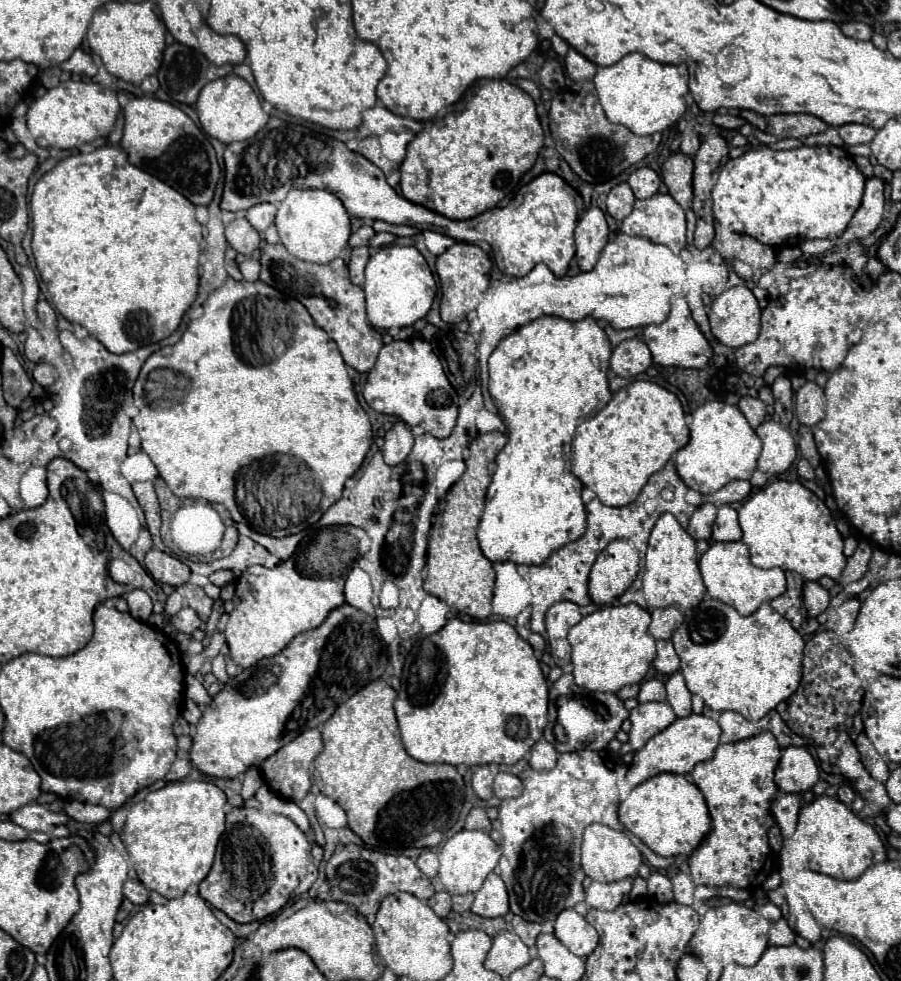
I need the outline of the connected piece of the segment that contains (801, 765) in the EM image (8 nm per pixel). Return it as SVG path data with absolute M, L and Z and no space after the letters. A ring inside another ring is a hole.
M785 747L777 773L775 785L785 793L805 793L819 781L819 767L813 755L805 747Z

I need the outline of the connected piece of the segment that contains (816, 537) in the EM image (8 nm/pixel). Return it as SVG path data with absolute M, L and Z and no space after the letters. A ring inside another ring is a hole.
M778 479L753 491L739 509L739 525L755 567L791 569L809 581L823 575L839 581L845 567L843 537L825 503L817 503L815 493L801 483Z

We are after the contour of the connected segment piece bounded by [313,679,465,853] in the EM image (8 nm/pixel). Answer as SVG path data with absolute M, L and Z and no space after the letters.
M375 679L361 687L355 695L351 695L351 699L347 699L347 703L341 703L335 709L335 715L331 715L327 723L321 725L325 747L313 761L313 781L319 791L345 809L349 817L349 829L355 831L365 845L383 853L395 853L407 847L425 849L439 845L443 841L443 833L457 821L465 797L465 783L455 765L427 765L413 759L403 749L397 717L393 711L395 697L395 689L383 679Z

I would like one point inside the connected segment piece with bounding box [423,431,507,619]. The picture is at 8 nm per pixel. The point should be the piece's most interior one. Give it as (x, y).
(457, 571)

